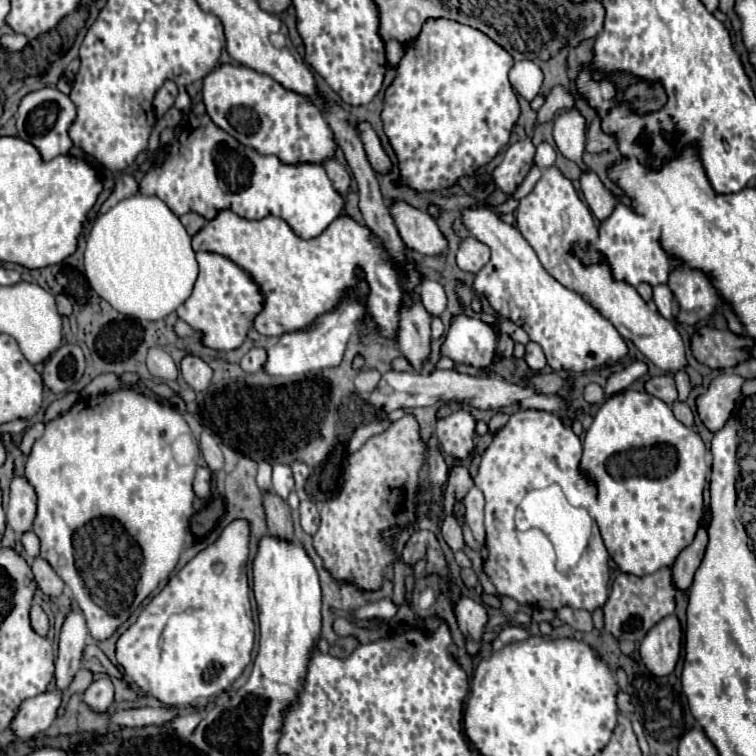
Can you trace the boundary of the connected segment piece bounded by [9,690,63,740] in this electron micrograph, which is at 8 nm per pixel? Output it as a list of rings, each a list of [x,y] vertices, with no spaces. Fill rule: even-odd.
[[[53,690],[53,692],[45,692],[43,696],[23,700],[9,728],[21,740],[29,740],[39,732],[45,732],[57,716],[61,698],[63,698],[63,692]]]

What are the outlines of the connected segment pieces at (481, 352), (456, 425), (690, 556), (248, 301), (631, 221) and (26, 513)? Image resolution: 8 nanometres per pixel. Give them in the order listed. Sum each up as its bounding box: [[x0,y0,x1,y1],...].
[[441,314,499,368],[436,410,475,459],[671,528,707,592],[177,252,263,352],[585,204,669,286],[5,478,35,534]]

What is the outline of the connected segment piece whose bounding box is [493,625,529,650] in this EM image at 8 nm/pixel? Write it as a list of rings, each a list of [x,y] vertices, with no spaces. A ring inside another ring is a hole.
[[[507,625],[498,634],[497,638],[493,640],[493,650],[501,650],[501,648],[507,646],[507,644],[519,642],[528,637],[529,633],[526,629],[516,625]]]

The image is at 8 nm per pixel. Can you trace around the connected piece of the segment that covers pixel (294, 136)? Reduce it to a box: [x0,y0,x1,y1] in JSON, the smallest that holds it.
[201,64,337,164]

